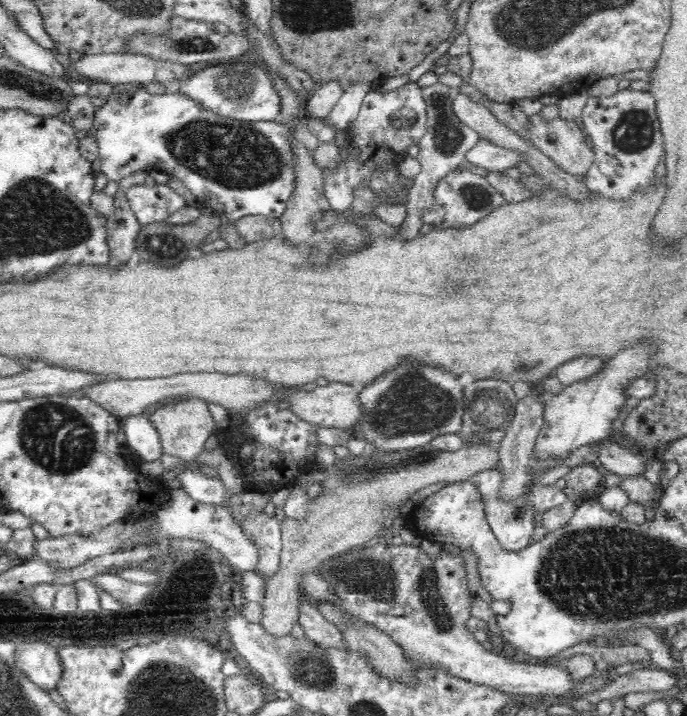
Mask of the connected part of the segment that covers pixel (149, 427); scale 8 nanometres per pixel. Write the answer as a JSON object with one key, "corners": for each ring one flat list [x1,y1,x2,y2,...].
{"corners":[[147,413,123,418,128,446,144,462,160,462,164,449,159,432,148,418]]}

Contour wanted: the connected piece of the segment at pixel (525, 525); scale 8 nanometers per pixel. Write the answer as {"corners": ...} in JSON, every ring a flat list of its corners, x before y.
{"corners":[[486,470,485,472,474,474,470,481,480,493,487,521,500,546,506,552,520,552,520,550,524,550,531,543,530,538,532,538,535,526,534,517,536,516,533,508,527,501,527,494,524,494,522,498,518,498,518,500,514,500,514,502,501,502,499,496,497,496,497,488,501,483,500,470]]}

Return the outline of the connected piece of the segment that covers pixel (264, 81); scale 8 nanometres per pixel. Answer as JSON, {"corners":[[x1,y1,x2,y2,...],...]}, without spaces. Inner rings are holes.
{"corners":[[242,62,209,64,203,70,196,72,190,80,180,82,179,90,201,102,206,109,225,117,250,122,280,119,281,95,274,88,272,78,265,67]]}

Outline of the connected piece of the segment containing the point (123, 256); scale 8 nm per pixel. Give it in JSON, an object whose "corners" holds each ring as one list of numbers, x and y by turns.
{"corners":[[119,190,114,198,114,214,107,219,106,240,110,248,111,265,122,268,136,248,136,237,141,225,126,199,126,192]]}

